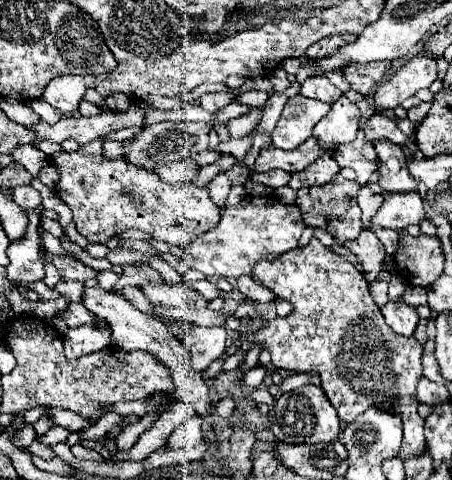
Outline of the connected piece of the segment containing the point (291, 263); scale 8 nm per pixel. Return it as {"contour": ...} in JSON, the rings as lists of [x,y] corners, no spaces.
{"contour":[[[311,239],[305,247],[295,247],[285,255],[279,255],[273,261],[259,261],[253,265],[253,279],[265,287],[269,287],[277,297],[285,299],[293,305],[291,315],[281,317],[279,321],[263,323],[261,329],[253,333],[251,339],[241,339],[241,347],[235,355],[227,357],[223,363],[223,371],[233,371],[241,363],[243,355],[253,347],[261,345],[265,351],[271,353],[271,363],[277,369],[285,369],[291,373],[317,373],[321,377],[321,387],[329,397],[331,405],[337,409],[341,421],[351,423],[357,415],[367,411],[369,407],[377,407],[381,411],[393,411],[401,417],[403,423],[403,445],[399,451],[399,459],[407,461],[421,453],[425,453],[425,439],[423,439],[423,417],[417,413],[417,397],[415,385],[421,377],[421,353],[423,347],[417,343],[415,337],[403,337],[393,333],[391,327],[385,323],[377,303],[369,293],[369,281],[365,273],[355,269],[353,263],[337,255],[331,247],[325,247],[319,239]]]}

